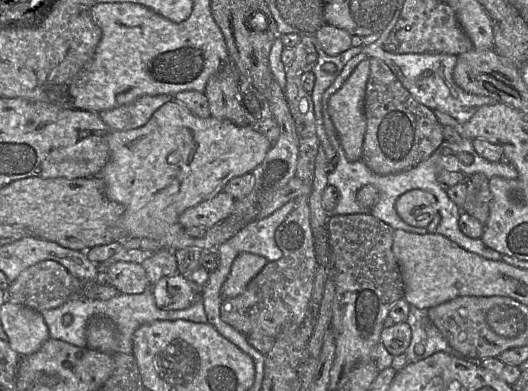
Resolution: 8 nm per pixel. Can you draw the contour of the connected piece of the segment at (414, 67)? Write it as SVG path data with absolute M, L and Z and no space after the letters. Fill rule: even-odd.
M410 53L396 54L395 57L385 58L385 63L417 102L431 110L445 112L458 122L465 123L480 107L493 105L498 101L491 97L469 94L457 86L453 80L456 62L457 56L450 54Z

